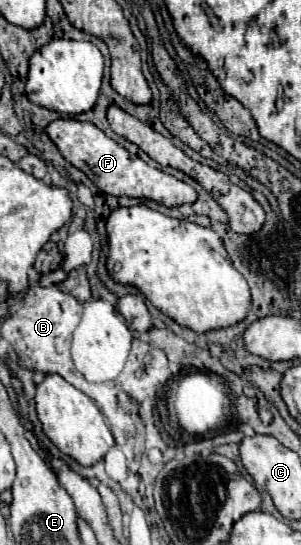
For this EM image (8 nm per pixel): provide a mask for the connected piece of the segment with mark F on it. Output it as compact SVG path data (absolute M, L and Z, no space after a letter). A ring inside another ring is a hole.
M57 119L49 125L47 133L51 141L59 147L61 155L77 169L81 169L103 193L117 195L117 197L119 195L145 197L165 207L179 207L179 205L197 201L197 191L191 185L175 179L173 175L163 173L161 169L147 165L137 155L131 155L119 143L109 139L101 129L97 129L93 123L81 123L75 119Z

